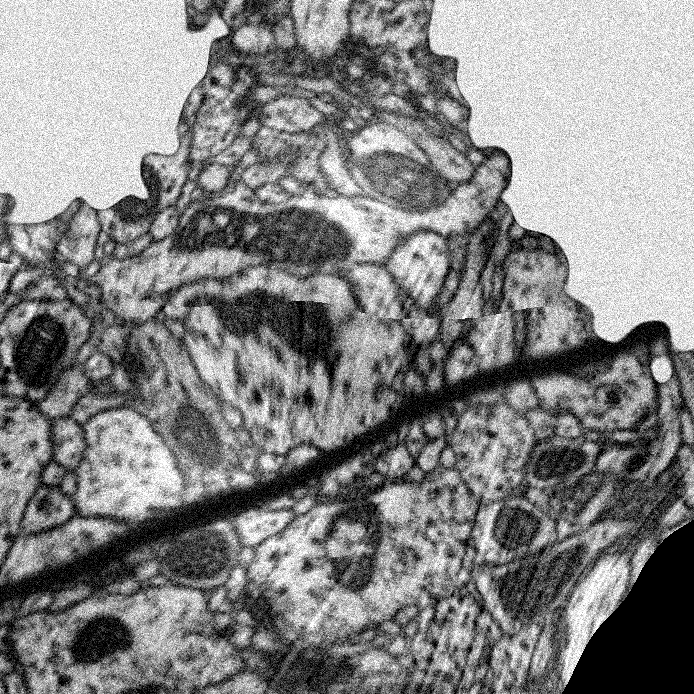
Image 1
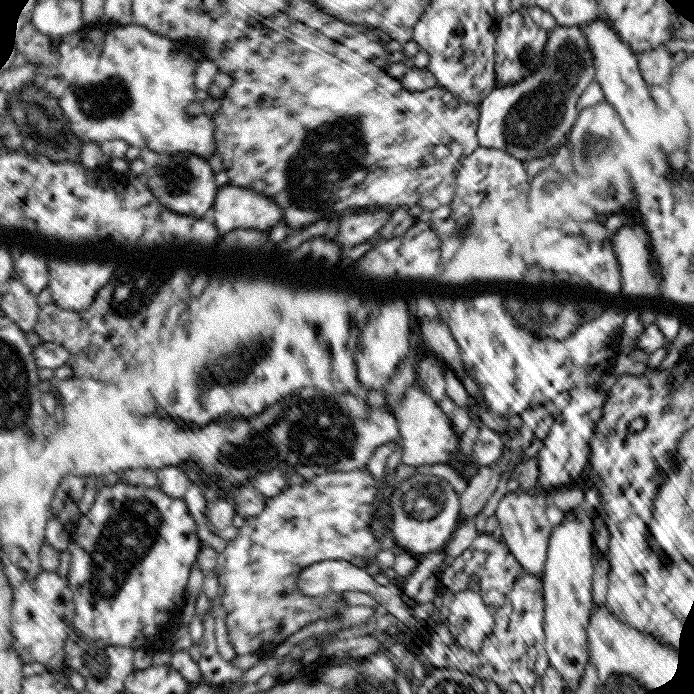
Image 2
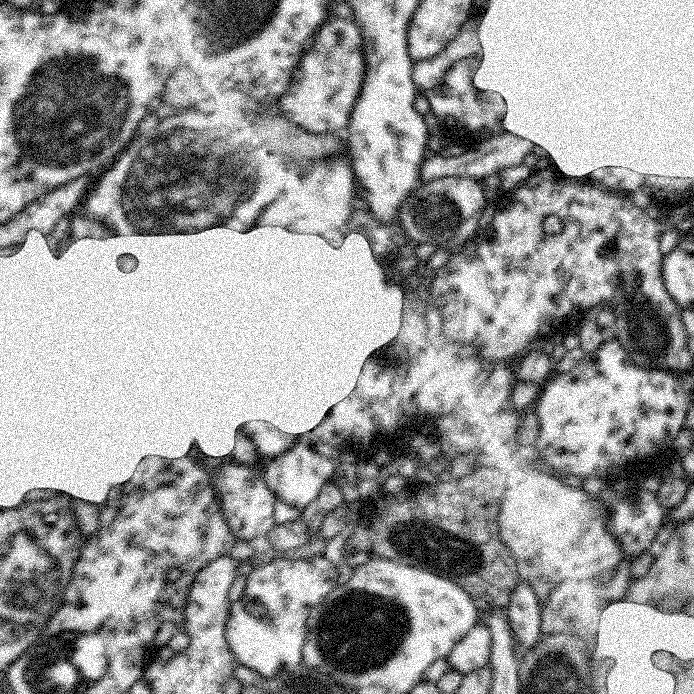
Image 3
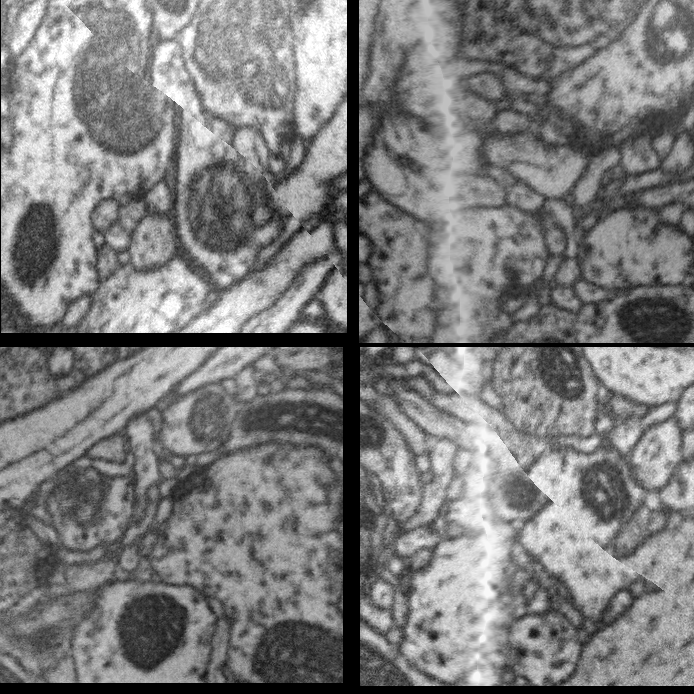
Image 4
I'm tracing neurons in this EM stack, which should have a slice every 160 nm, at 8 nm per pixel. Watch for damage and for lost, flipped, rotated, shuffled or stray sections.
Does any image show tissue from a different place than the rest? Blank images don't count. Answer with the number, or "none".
none

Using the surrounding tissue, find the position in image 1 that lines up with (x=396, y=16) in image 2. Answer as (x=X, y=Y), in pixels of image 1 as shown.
(x=399, y=676)

